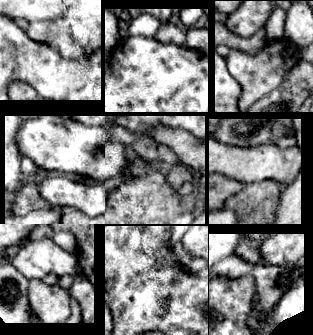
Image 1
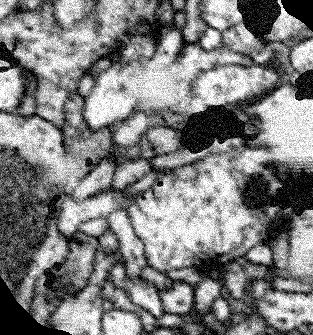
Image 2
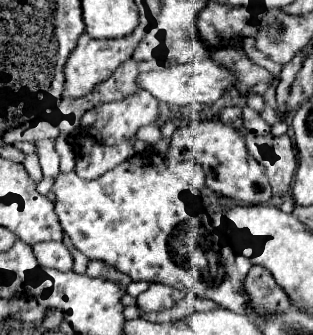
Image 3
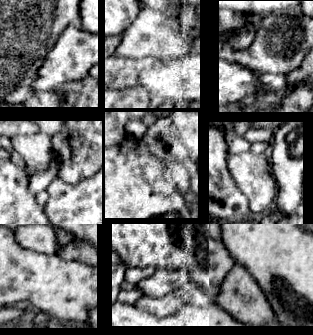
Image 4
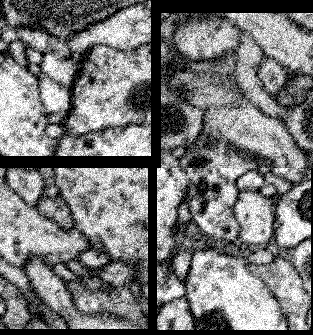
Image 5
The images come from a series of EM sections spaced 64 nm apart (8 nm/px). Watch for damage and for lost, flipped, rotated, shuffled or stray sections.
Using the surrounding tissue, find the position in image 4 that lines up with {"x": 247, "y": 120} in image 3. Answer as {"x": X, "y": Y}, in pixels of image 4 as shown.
{"x": 231, "y": 133}

